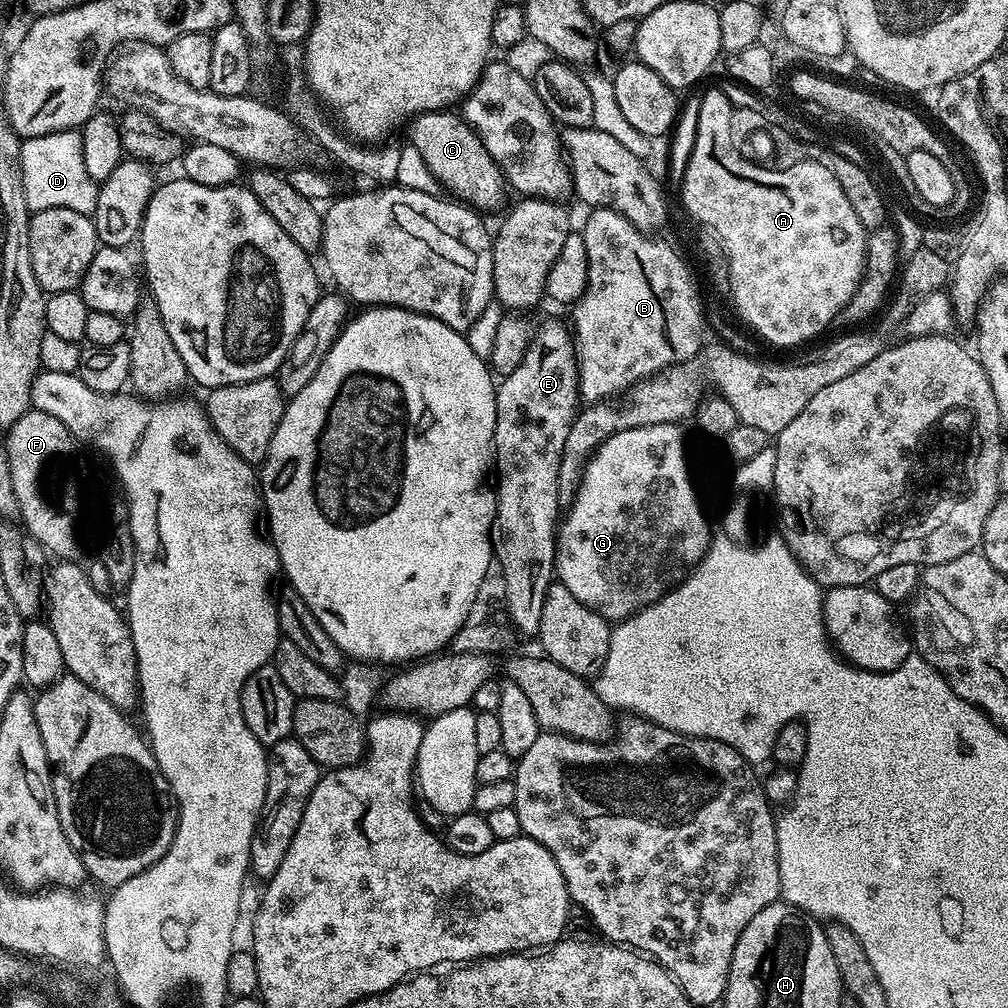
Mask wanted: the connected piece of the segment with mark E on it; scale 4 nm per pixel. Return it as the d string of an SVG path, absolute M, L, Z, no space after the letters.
M548 320L531 333L528 349L518 362L514 374L503 377L496 390L496 433L494 449L494 491L496 493L496 520L492 523L492 546L497 563L506 580L503 603L508 604L507 618L520 634L537 633L540 627L541 603L549 584L554 580L556 566L556 533L562 516L559 500L559 464L567 434L574 423L581 403L580 363L576 360L574 332L567 323Z

